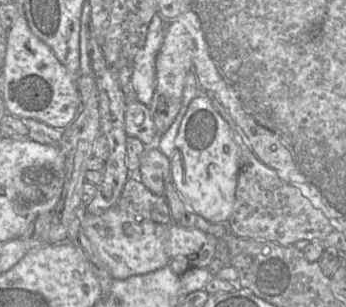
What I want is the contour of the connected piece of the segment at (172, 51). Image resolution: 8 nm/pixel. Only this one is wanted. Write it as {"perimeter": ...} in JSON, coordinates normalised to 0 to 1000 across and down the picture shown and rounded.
{"perimeter":[[[488,72],[474,107],[471,143],[451,189],[451,287],[431,355],[460,440],[474,436],[500,404],[526,336],[538,244],[558,215],[558,134],[520,72]]]}

